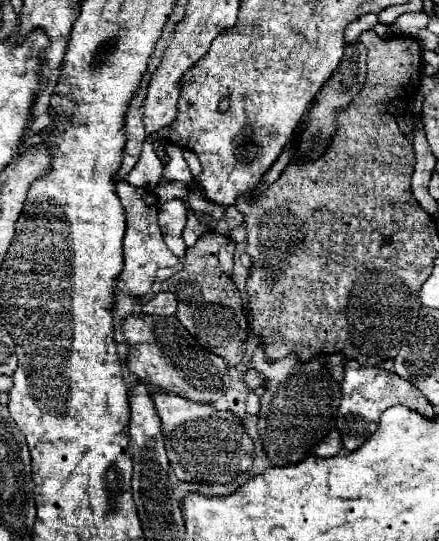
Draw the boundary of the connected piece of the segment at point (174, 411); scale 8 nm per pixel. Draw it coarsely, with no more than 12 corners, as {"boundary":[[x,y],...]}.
{"boundary":[[153,394],[181,482],[227,484],[253,466],[233,412]]}

